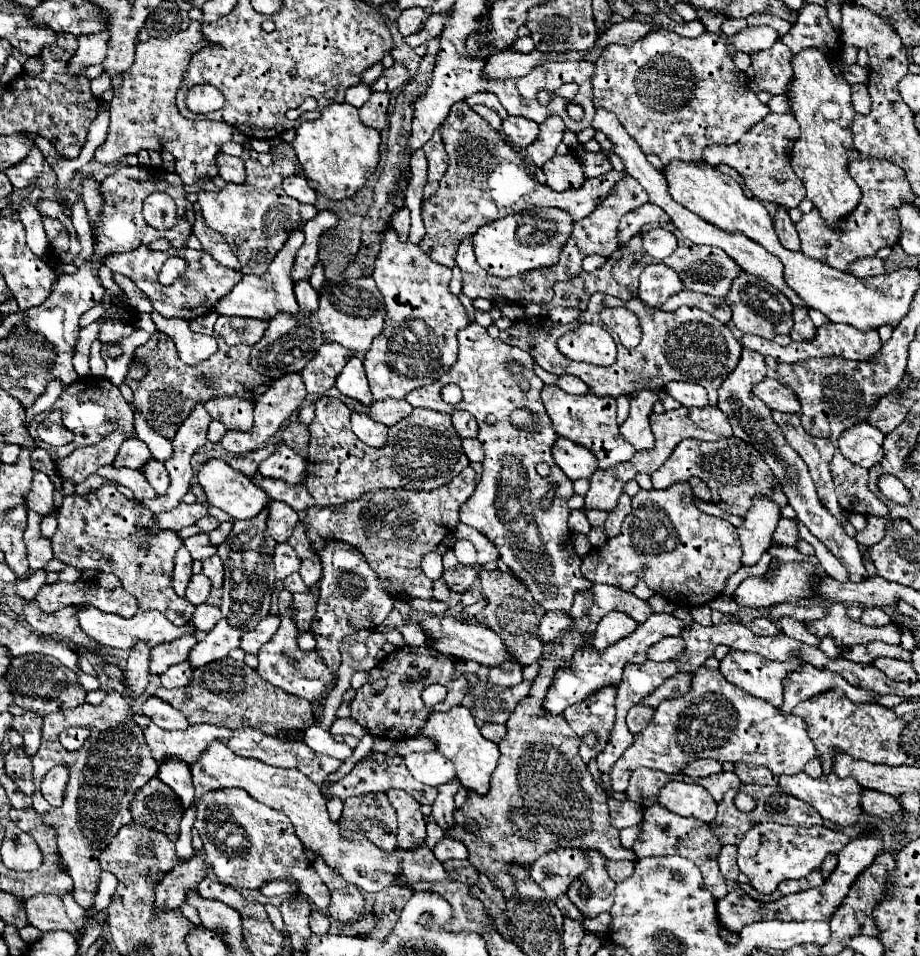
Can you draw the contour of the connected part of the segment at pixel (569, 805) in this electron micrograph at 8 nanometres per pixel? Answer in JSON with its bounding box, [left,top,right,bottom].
[450,586,652,898]

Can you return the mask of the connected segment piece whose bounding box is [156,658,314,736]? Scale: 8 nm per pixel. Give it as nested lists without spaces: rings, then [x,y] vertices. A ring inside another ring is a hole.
[[[232,658],[210,662],[194,670],[194,682],[186,690],[166,690],[158,688],[156,696],[166,700],[172,708],[180,710],[190,724],[218,724],[226,728],[258,728],[268,736],[276,736],[278,728],[300,730],[304,732],[314,724],[312,704],[304,698],[286,694],[270,682],[262,680],[256,670],[248,668],[244,662]]]

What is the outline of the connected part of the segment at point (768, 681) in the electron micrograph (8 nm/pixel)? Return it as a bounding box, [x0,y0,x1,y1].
[720,650,800,708]

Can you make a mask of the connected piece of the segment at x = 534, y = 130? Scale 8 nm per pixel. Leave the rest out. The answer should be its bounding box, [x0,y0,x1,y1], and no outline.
[502,116,538,148]

